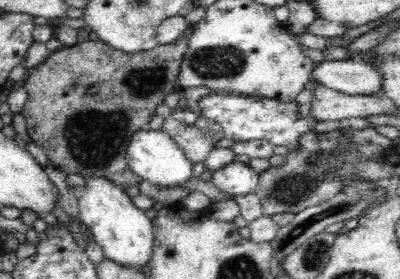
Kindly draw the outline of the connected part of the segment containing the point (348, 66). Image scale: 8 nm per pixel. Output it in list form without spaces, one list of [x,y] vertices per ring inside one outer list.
[[[324,60],[313,68],[312,80],[350,96],[384,92],[382,73],[364,60]]]

